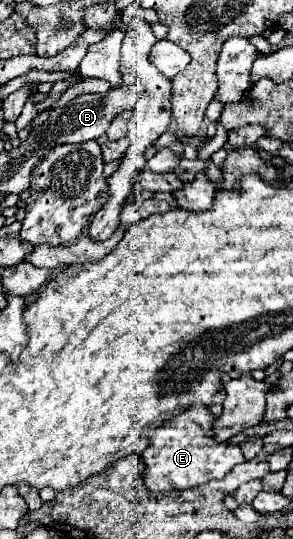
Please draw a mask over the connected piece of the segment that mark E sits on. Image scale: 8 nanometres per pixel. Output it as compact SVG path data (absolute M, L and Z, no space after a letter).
M190 405L178 417L166 421L150 433L150 445L142 453L142 461L146 465L144 481L150 491L174 491L202 485L210 479L222 479L234 465L246 461L238 445L216 443L208 437L212 429L214 415L202 405Z

